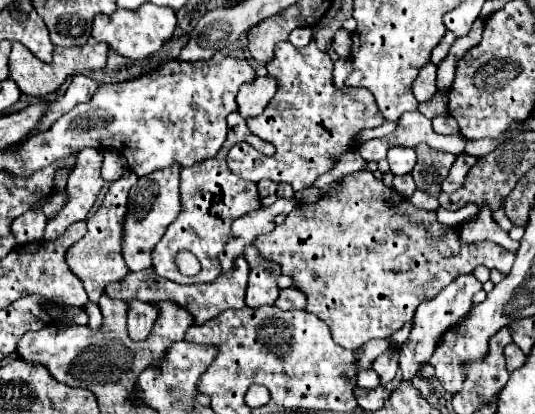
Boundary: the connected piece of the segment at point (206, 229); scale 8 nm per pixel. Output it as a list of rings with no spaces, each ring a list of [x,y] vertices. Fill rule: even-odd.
[[[234,111],[228,115],[228,137],[220,149],[220,153],[216,153],[216,157],[208,159],[208,161],[200,161],[200,165],[192,165],[188,169],[182,169],[180,173],[180,199],[182,199],[182,211],[178,215],[178,219],[174,223],[170,223],[166,235],[160,239],[160,243],[156,245],[156,249],[152,251],[152,267],[160,277],[166,277],[170,281],[176,281],[180,285],[196,285],[196,283],[212,283],[218,275],[220,275],[220,267],[218,267],[218,259],[216,255],[224,249],[228,235],[230,235],[230,225],[234,219],[242,217],[248,211],[254,211],[260,207],[260,197],[258,197],[258,189],[254,183],[242,181],[240,177],[236,177],[228,165],[226,165],[226,155],[228,151],[236,145],[236,143],[250,143],[256,151],[264,153],[264,155],[272,155],[274,153],[274,145],[268,141],[258,139],[256,135],[252,135],[246,127],[244,117]],[[180,251],[192,251],[198,261],[200,261],[200,273],[194,277],[182,275],[178,265],[176,265],[176,257]]]

